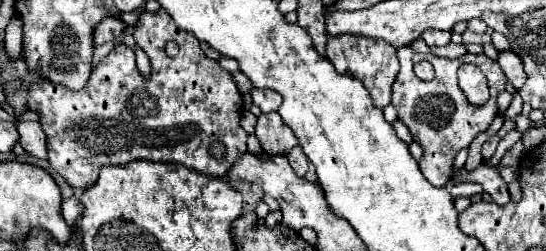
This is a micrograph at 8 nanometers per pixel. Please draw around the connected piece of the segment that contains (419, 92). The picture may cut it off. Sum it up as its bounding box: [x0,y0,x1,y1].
[393,46,507,186]

